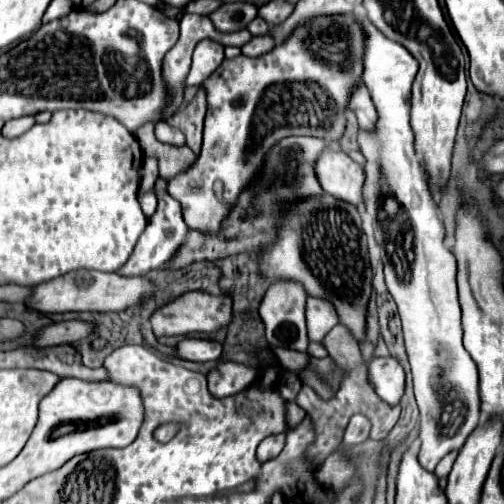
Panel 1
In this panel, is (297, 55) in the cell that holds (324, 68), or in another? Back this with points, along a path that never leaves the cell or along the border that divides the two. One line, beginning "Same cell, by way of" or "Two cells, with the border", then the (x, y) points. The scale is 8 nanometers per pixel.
Same cell, by way of (308, 66)

